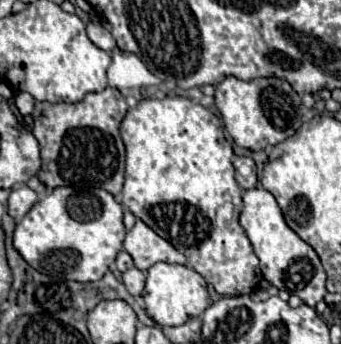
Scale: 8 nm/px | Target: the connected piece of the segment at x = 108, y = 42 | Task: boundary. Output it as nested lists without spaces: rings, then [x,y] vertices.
[[[88,23],[86,29],[88,29],[88,37],[90,37],[90,41],[92,41],[96,47],[100,47],[100,49],[104,49],[104,51],[112,51],[112,49],[116,49],[116,41],[114,41],[114,37],[112,37],[110,31],[106,31],[102,25]]]

